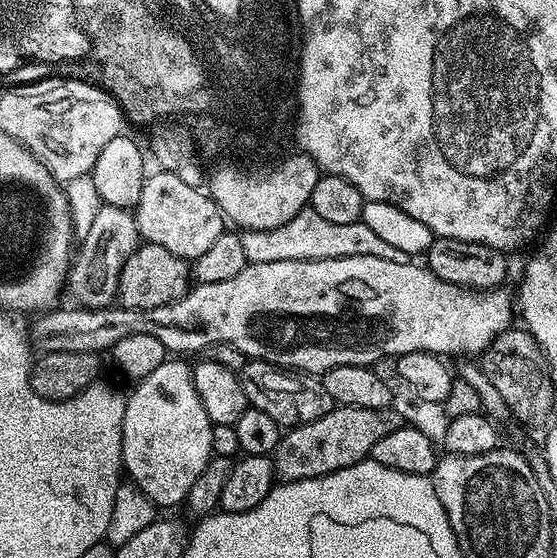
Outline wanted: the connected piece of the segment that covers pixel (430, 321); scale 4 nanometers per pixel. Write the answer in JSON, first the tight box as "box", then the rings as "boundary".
{"box":[29,257,513,377],"boundary":[[[267,257],[264,263],[248,262],[237,277],[229,277],[229,281],[213,281],[212,283],[196,282],[188,290],[187,294],[172,303],[157,305],[153,309],[141,309],[140,307],[124,307],[122,305],[108,305],[94,309],[82,309],[83,311],[53,311],[48,310],[36,323],[29,327],[29,338],[40,352],[50,351],[94,351],[98,353],[110,352],[111,348],[121,341],[121,337],[133,337],[137,333],[145,333],[149,337],[157,337],[161,345],[165,345],[168,353],[187,353],[183,351],[206,352],[207,348],[215,343],[228,343],[251,359],[263,359],[267,363],[276,363],[279,367],[286,367],[304,373],[310,373],[316,377],[322,376],[324,371],[333,369],[337,365],[361,365],[362,367],[373,365],[381,357],[386,355],[400,356],[414,351],[428,351],[440,357],[452,357],[451,355],[463,355],[459,357],[479,357],[487,350],[502,331],[512,326],[511,311],[513,315],[513,295],[507,289],[492,289],[490,291],[472,291],[470,287],[458,287],[452,283],[441,281],[431,272],[430,267],[420,265],[418,262],[385,261],[381,257],[341,257],[340,259],[302,259],[301,261],[277,261],[273,257]]]}

